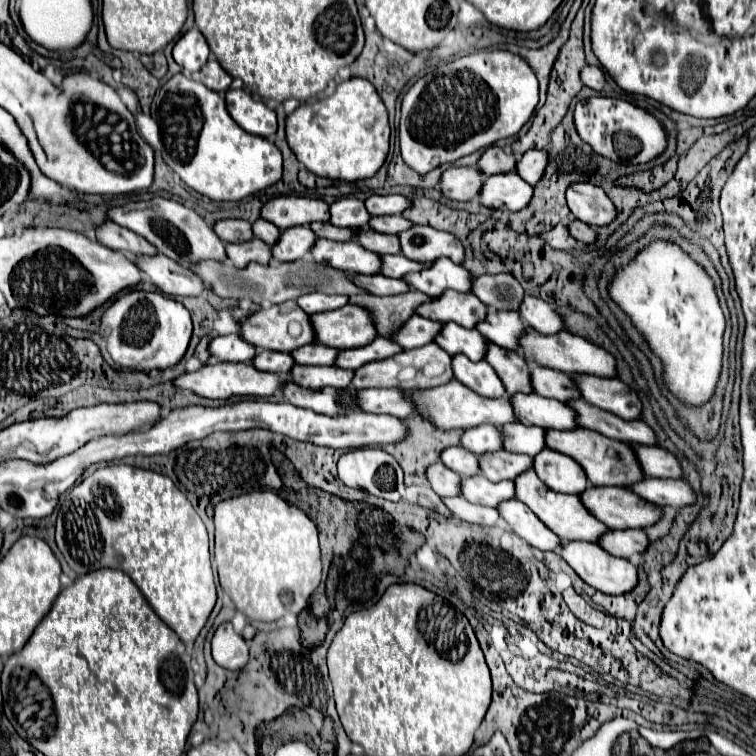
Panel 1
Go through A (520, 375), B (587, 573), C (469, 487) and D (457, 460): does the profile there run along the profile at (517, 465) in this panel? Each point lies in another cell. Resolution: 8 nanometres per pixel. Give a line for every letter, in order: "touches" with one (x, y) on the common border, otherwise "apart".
A: apart
B: apart
C: touches (494, 481)
D: touches (479, 465)

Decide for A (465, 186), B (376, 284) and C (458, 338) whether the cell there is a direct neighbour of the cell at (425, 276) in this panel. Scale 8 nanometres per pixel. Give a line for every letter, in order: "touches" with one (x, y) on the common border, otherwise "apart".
A: apart
B: touches (408, 283)
C: apart

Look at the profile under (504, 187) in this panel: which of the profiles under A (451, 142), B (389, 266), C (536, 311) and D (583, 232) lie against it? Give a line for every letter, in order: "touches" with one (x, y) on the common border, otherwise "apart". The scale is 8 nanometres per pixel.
A: apart
B: apart
C: apart
D: apart

